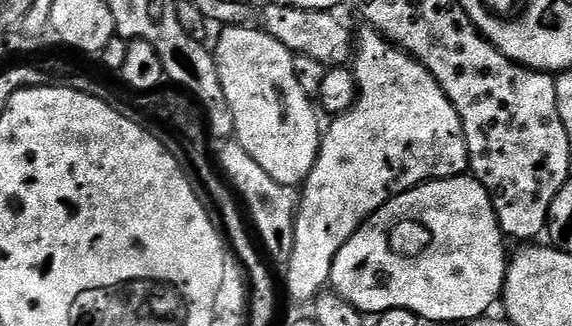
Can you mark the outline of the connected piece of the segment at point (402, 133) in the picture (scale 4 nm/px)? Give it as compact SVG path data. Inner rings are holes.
M367 26L361 27L361 32L358 31L354 36L354 59L351 61L350 67L353 72L356 74L356 101L352 104L352 108L348 112L343 112L340 116L335 117L331 121L332 125L325 127L323 129L321 138L320 138L320 153L318 154L318 158L314 162L314 170L310 170L310 174L304 180L302 185L302 191L304 193L301 196L298 196L298 203L296 206L296 225L294 226L294 250L290 254L290 258L288 259L288 263L286 265L286 271L288 271L288 296L293 300L296 304L304 304L304 306L311 305L312 301L316 299L317 296L320 295L321 292L325 291L329 287L331 278L332 278L332 267L334 266L334 258L338 254L338 250L342 250L342 246L346 246L346 242L350 237L360 229L360 225L364 223L365 220L368 219L369 216L373 216L374 213L380 209L386 201L392 199L393 196L397 196L398 194L402 194L403 192L409 192L411 188L417 188L419 184L426 184L430 180L445 180L446 178L450 178L451 176L463 176L465 173L469 171L468 167L468 147L466 146L466 138L464 137L464 131L462 130L462 122L458 118L458 110L454 110L454 106L450 102L450 98L446 98L446 94L440 87L438 86L438 82L432 77L424 67L422 67L413 56L409 56L408 53L403 52L401 48L395 47L391 42L385 37L381 36L379 32L374 28L369 28Z

